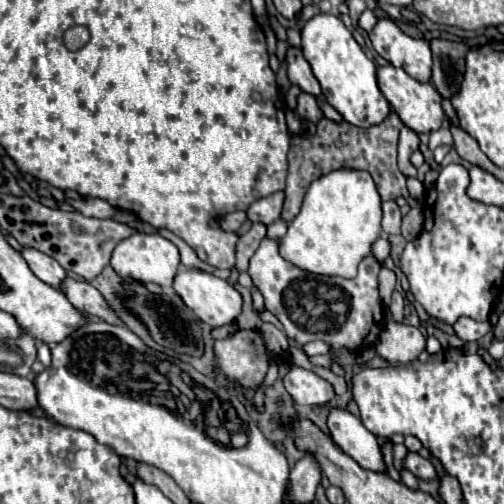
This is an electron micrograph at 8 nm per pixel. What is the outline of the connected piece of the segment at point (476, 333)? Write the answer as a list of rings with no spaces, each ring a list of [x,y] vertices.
[[[461,317],[461,321],[457,321],[457,325],[453,325],[453,329],[455,329],[455,333],[457,333],[463,341],[477,341],[477,339],[481,339],[483,335],[491,333],[495,327],[493,327],[491,321],[479,323],[479,321],[473,321],[473,319],[469,319],[469,317]]]

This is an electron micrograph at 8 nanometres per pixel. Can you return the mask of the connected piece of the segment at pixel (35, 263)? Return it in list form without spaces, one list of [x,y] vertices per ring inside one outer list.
[[[21,249],[21,255],[25,257],[25,261],[29,263],[31,271],[47,285],[55,287],[55,289],[63,289],[63,281],[67,279],[67,271],[53,261],[49,255],[37,251],[37,249]]]

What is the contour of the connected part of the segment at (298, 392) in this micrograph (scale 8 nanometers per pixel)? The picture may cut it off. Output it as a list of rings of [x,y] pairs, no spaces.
[[[293,367],[285,375],[283,387],[293,397],[293,401],[299,403],[299,405],[319,405],[319,407],[323,407],[335,397],[335,389],[329,381],[325,381],[323,377],[315,375],[313,371],[307,371],[307,369],[301,369],[301,367]]]

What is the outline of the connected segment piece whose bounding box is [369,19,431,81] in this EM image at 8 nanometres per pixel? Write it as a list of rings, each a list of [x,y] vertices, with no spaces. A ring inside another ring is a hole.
[[[379,19],[369,39],[373,49],[391,65],[405,69],[417,81],[431,79],[431,53],[427,41],[405,35],[393,19]]]

